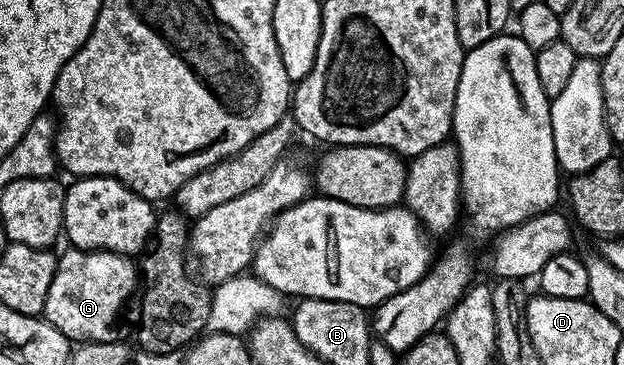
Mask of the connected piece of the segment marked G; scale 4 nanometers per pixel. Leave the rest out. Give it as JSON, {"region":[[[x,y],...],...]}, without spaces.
{"region":[[[67,248],[63,255],[58,255],[42,317],[75,344],[116,341],[115,317],[127,297],[137,290],[137,266],[131,262],[134,261],[128,255],[108,250]]]}

